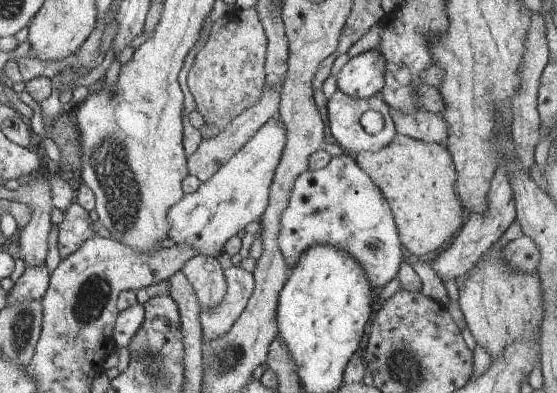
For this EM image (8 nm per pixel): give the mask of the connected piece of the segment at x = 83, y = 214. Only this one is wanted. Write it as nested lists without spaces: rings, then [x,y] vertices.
[[[74,201],[62,212],[62,221],[56,223],[57,254],[60,261],[73,253],[85,240],[97,235],[87,212]]]

